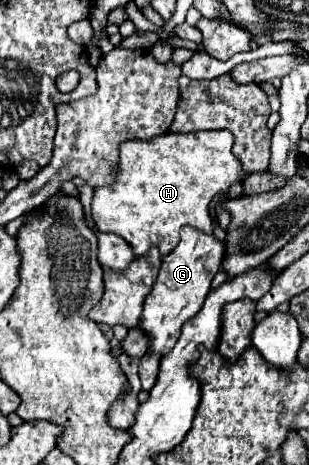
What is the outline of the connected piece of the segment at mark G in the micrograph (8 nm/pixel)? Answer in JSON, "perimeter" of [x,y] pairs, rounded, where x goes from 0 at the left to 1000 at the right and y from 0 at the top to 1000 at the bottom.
{"perimeter":[[[621,486],[589,490],[583,508],[583,525],[563,533],[563,542],[524,559],[505,611],[466,649],[466,671],[447,705],[485,731],[485,761],[544,761],[563,748],[583,727],[589,697],[641,675],[680,628],[686,598],[712,581],[712,559],[725,546],[725,525],[712,516],[699,516],[686,503],[654,503]]]}

